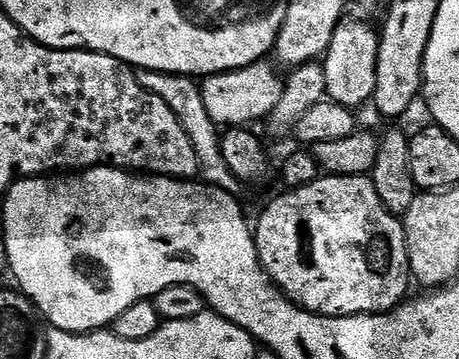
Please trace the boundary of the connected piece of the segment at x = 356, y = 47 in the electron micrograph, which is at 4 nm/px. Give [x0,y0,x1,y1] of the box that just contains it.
[322,20,380,110]

